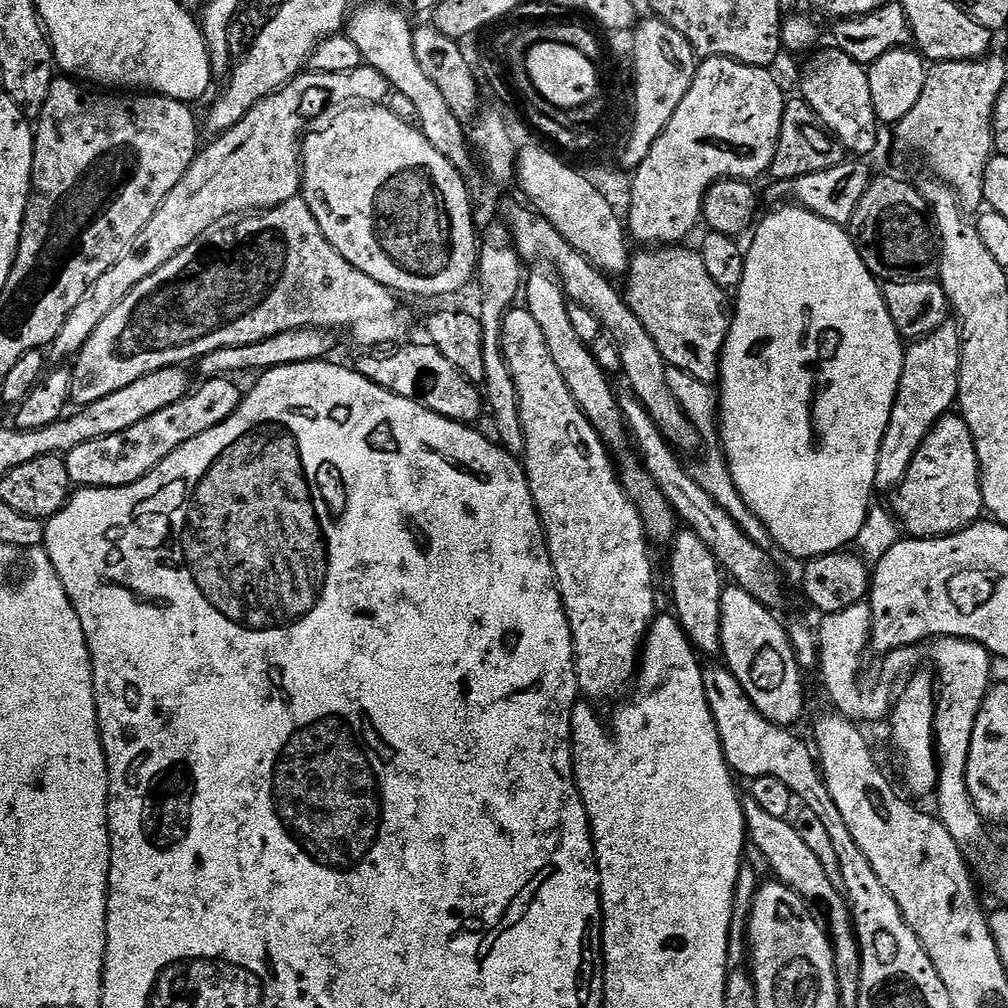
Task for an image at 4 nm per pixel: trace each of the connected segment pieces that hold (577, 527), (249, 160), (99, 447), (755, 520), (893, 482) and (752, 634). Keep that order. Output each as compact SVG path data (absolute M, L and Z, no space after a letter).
M513 306L504 316L502 322L502 350L506 362L510 366L510 374L514 378L514 386L518 390L518 402L520 403L520 413L522 414L522 430L526 438L522 463L524 472L528 475L528 485L530 494L536 503L536 513L540 516L540 524L544 527L544 536L548 540L548 553L552 559L552 565L556 571L556 585L560 587L560 597L566 610L566 618L570 622L572 631L572 645L576 651L576 682L581 693L584 692L589 701L612 700L615 696L623 697L630 685L638 675L638 653L641 651L645 636L648 635L649 627L658 615L656 609L656 576L652 573L652 556L648 553L650 541L648 535L644 533L644 523L640 517L640 511L635 504L629 500L624 492L624 486L620 483L617 469L612 469L612 460L608 457L609 449L606 447L600 435L594 430L594 426L584 417L584 411L574 402L562 374L558 370L558 362L550 358L550 349L546 346L546 337L538 326L534 314L530 314L523 306Z
M361 66L346 70L346 74L305 71L284 88L258 101L246 118L239 120L230 130L219 133L209 144L207 141L197 151L190 170L186 170L186 174L182 174L182 182L166 194L162 206L154 210L154 218L142 226L142 234L138 234L138 238L121 251L114 266L110 266L98 282L91 284L86 294L82 294L82 302L66 314L62 330L58 330L52 339L50 356L52 352L56 362L68 362L76 357L90 334L98 330L98 322L102 322L102 318L106 318L106 314L110 314L110 310L114 310L114 306L118 306L118 302L122 302L122 298L126 298L138 282L150 278L154 270L166 266L166 262L170 262L174 254L186 250L190 242L233 218L277 208L282 202L297 199L302 192L304 127L331 100L379 105L387 101L389 95L388 80L378 74L378 70Z
M208 378L197 383L174 406L166 406L166 410L158 410L158 414L150 414L150 418L142 418L130 430L122 430L122 434L110 434L106 438L98 438L94 442L82 442L82 446L74 446L66 454L68 479L80 488L121 488L127 484L138 482L154 466L158 466L178 446L190 442L190 438L198 438L198 434L206 434L206 430L214 430L226 418L238 410L242 399L242 388L232 378Z
M669 368L666 382L670 382L670 390L674 390L674 398L678 398L686 418L690 418L690 422L694 422L704 447L702 455L699 457L701 460L696 465L693 463L690 468L694 482L698 482L698 486L702 486L702 490L706 490L706 494L710 494L710 498L714 498L714 502L718 502L718 506L722 506L722 510L726 510L726 514L730 514L730 518L734 518L734 522L743 532L763 533L764 523L754 514L754 510L750 510L750 506L746 506L742 494L738 494L738 486L734 486L734 478L728 469L728 460L720 445L717 389L713 385L694 378L694 374L686 374L686 370L677 368Z
M946 322L923 340L907 345L904 354L904 373L898 386L894 406L890 410L890 422L878 450L876 471L877 493L891 494L906 478L906 470L918 452L918 446L930 434L930 430L942 417L953 411L960 394L960 345L962 337L955 323Z
M725 587L722 594L722 660L742 682L742 690L770 722L781 726L792 723L804 712L804 680L798 666L788 629L775 620L773 613L746 590Z

